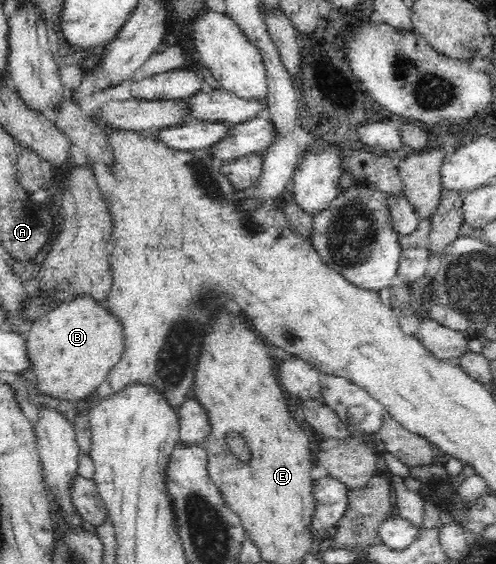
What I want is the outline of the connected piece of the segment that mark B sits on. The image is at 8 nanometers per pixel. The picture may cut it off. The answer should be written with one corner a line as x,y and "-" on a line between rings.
76,294
64,300
58,307
47,312
46,315
38,318
34,323
27,326
26,338
28,356
32,360
32,379
38,379
36,390
38,394
49,395
51,397
66,400
84,400
96,391
105,388
107,375
111,367
118,363
125,350
124,325
122,319
115,315
104,302
94,300
94,296
88,294

